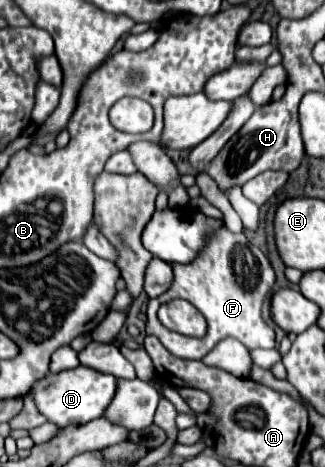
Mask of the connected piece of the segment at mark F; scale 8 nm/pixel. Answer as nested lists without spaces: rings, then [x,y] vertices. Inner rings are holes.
[[[220,226],[216,232],[210,234],[208,244],[196,260],[190,264],[172,264],[174,270],[174,280],[172,286],[158,298],[152,298],[148,302],[148,324],[146,324],[146,334],[156,334],[160,342],[178,358],[192,358],[200,360],[206,356],[222,338],[232,336],[240,340],[248,350],[254,348],[274,348],[274,330],[262,320],[262,302],[264,296],[272,290],[274,286],[274,270],[268,260],[268,256],[260,248],[252,248],[248,238],[244,234],[234,234],[226,226]],[[238,254],[238,272],[240,272],[240,284],[236,280],[236,256]],[[184,298],[192,302],[200,314],[208,322],[208,330],[204,338],[192,338],[184,336],[178,332],[172,332],[164,328],[158,320],[158,308],[164,302]]]

